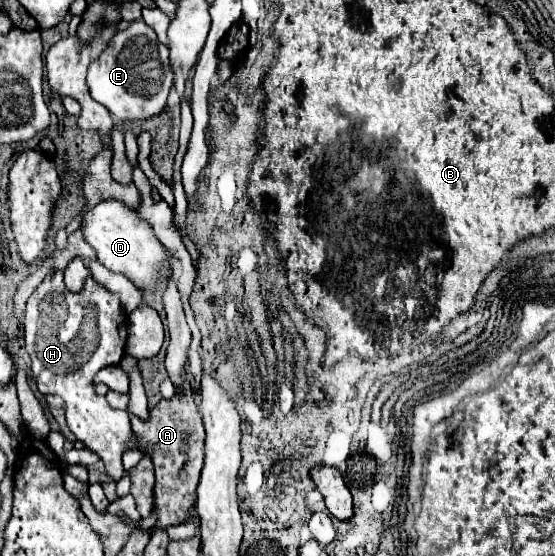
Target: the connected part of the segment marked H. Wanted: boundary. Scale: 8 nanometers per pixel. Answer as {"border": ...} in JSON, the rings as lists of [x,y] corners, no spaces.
{"border":[[[50,271],[26,303],[24,341],[24,347],[32,359],[38,389],[44,395],[52,393],[64,399],[70,431],[80,443],[102,457],[106,473],[112,481],[120,481],[126,475],[122,455],[132,437],[130,415],[128,411],[112,409],[106,397],[98,397],[94,393],[92,385],[92,377],[102,367],[118,365],[124,355],[126,311],[120,303],[120,295],[96,283],[92,275],[86,277],[82,291],[72,293],[62,281],[62,271]]]}

